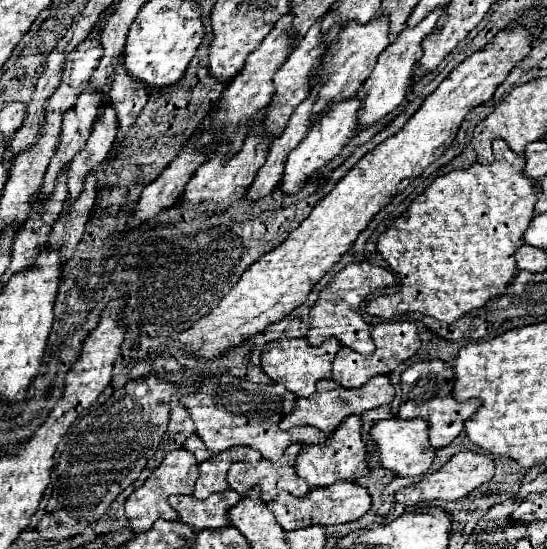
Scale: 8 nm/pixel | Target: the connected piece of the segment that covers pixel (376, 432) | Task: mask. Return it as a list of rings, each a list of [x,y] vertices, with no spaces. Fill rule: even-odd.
[[[388,419],[378,421],[370,429],[370,439],[376,445],[380,467],[394,471],[394,475],[422,475],[430,469],[434,459],[434,449],[430,451],[428,443],[428,423],[424,419],[412,419],[412,421],[400,421],[400,419]]]

